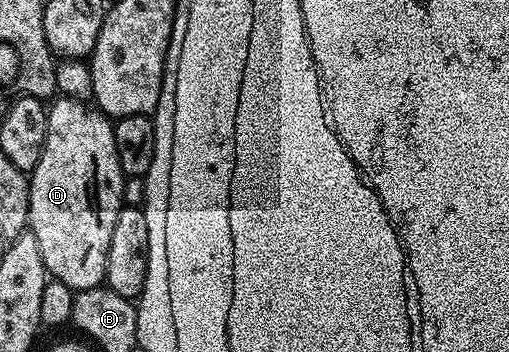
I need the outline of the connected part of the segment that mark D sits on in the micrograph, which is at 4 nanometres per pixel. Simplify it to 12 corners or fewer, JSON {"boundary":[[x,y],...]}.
{"boundary":[[47,107],[28,230],[52,278],[105,283],[127,176],[114,124]]}

